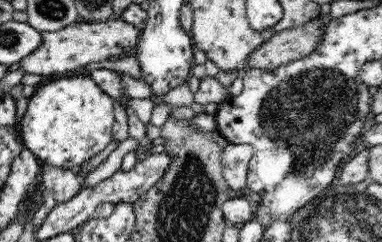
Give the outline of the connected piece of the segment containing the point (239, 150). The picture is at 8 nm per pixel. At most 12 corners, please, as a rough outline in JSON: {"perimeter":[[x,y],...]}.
{"perimeter":[[227,143],[222,175],[236,194],[246,187],[254,148]]}

